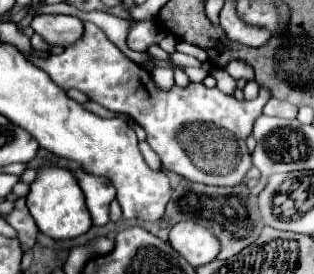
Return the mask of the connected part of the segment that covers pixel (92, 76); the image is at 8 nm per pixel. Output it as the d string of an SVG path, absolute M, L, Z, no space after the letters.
M86 22L86 32L78 44L68 46L60 56L46 60L30 58L30 62L38 68L42 66L60 88L76 88L104 108L128 114L138 122L146 130L148 144L160 156L164 170L176 172L190 182L238 186L252 166L246 138L252 132L254 120L262 114L264 104L272 98L272 92L264 86L252 102L236 100L216 86L208 88L202 82L190 82L186 88L176 84L168 90L158 88L146 68L126 58L116 44L90 22Z

